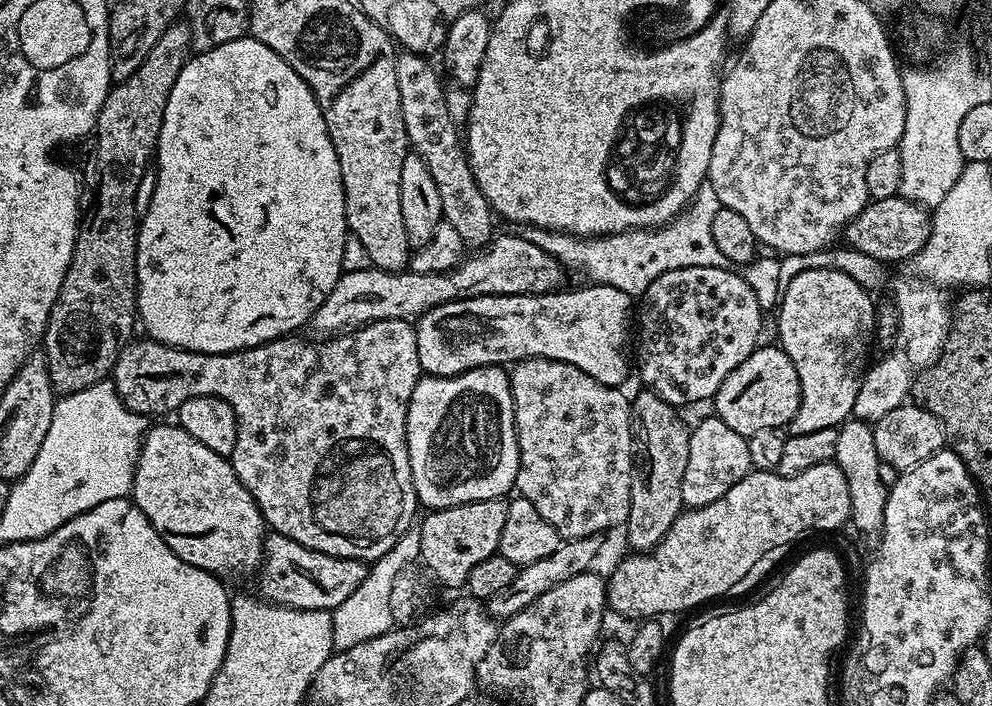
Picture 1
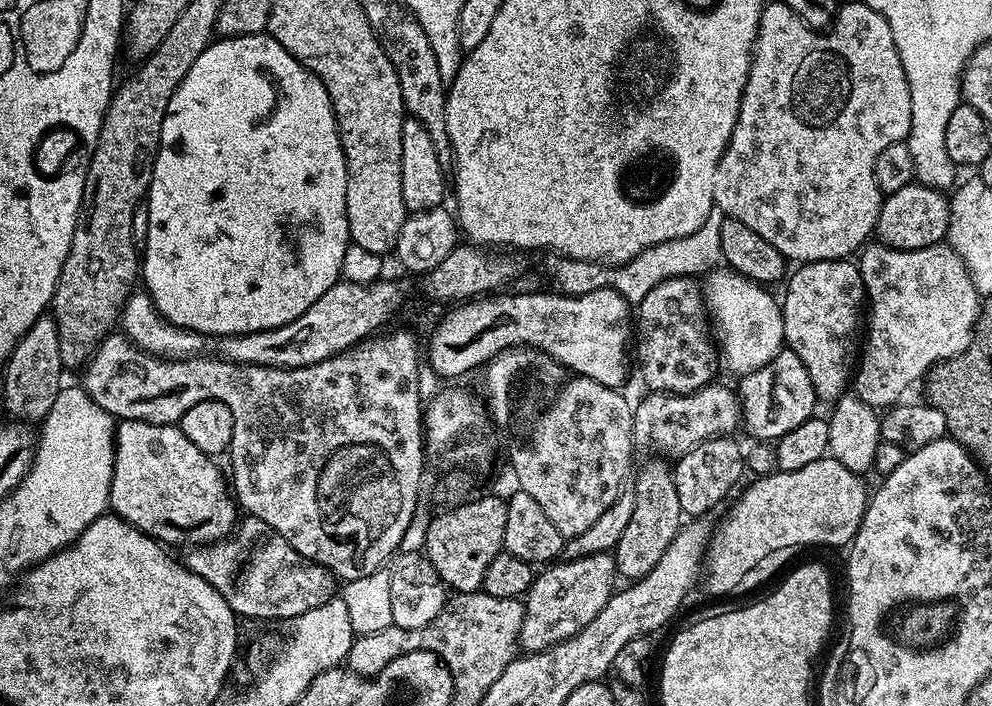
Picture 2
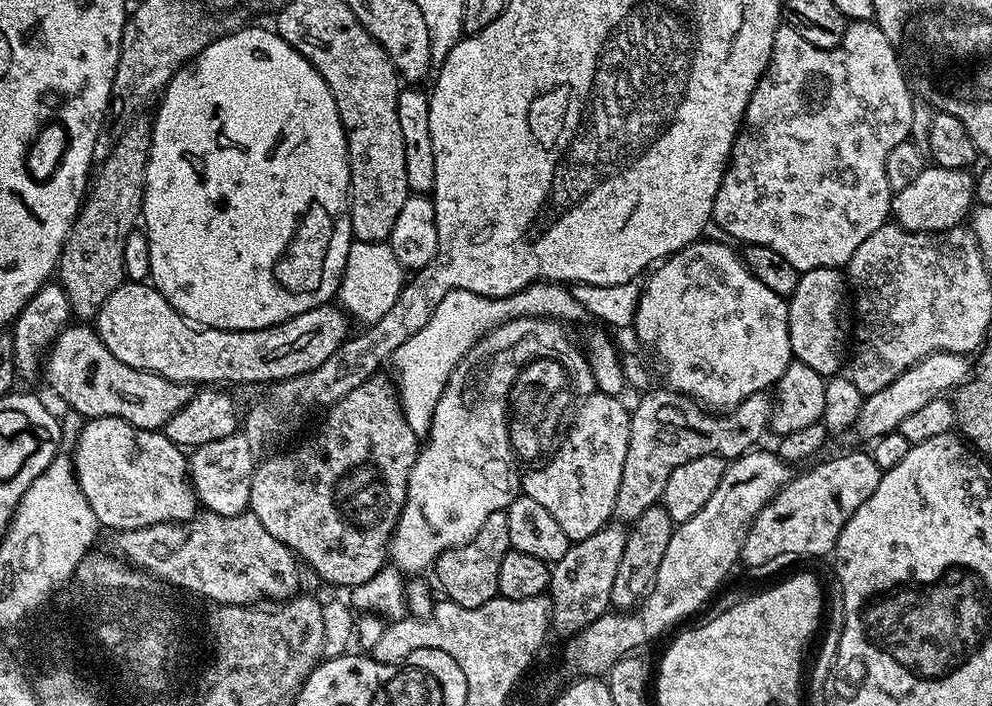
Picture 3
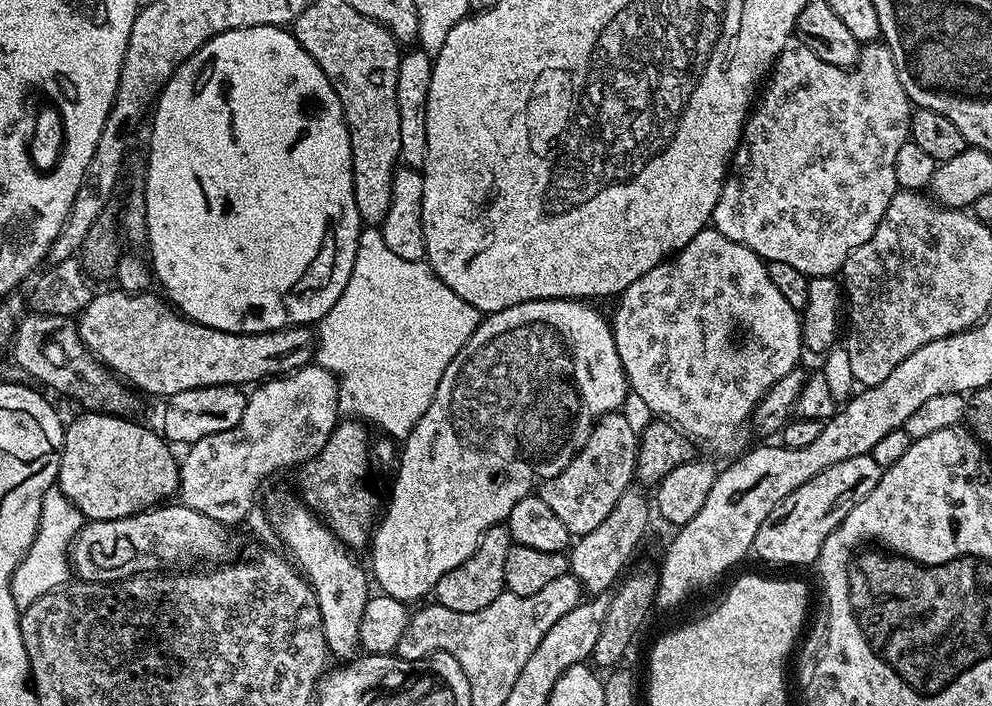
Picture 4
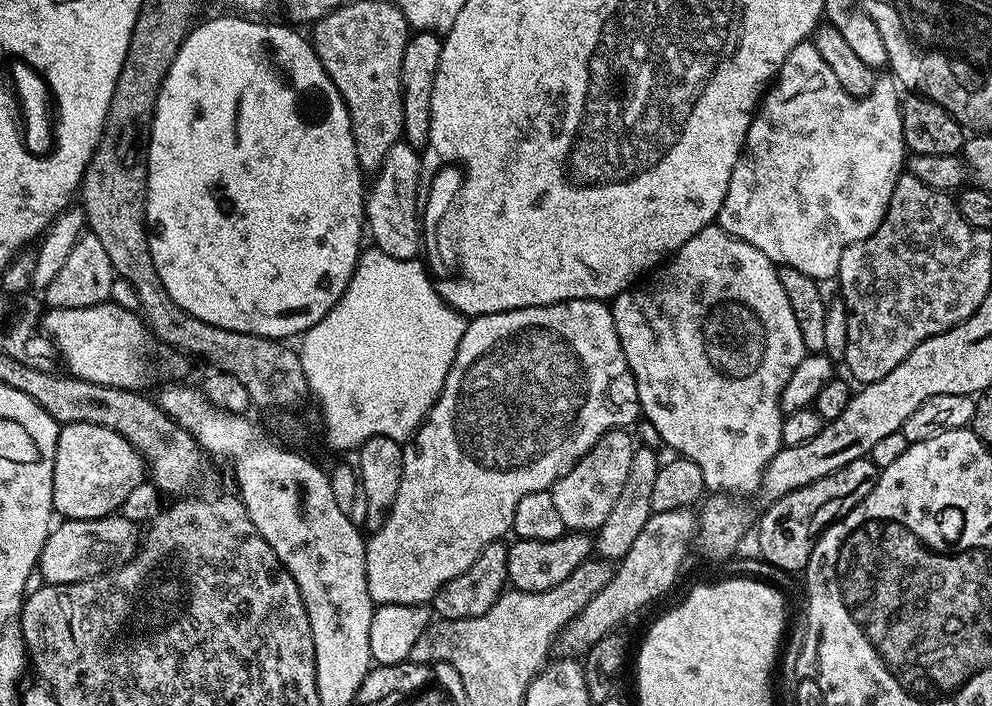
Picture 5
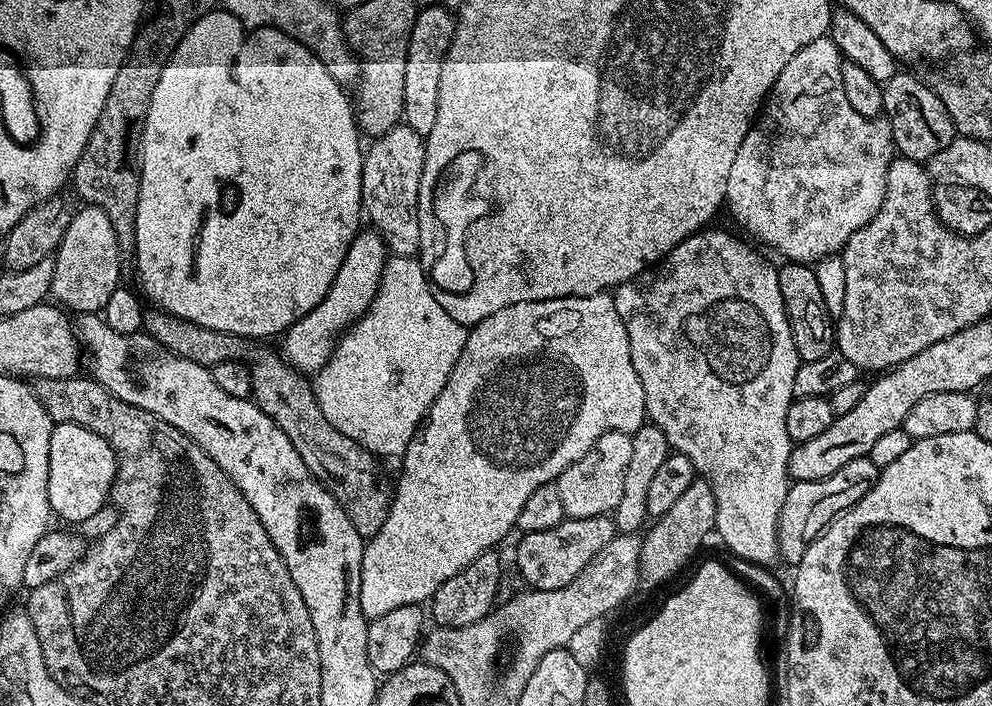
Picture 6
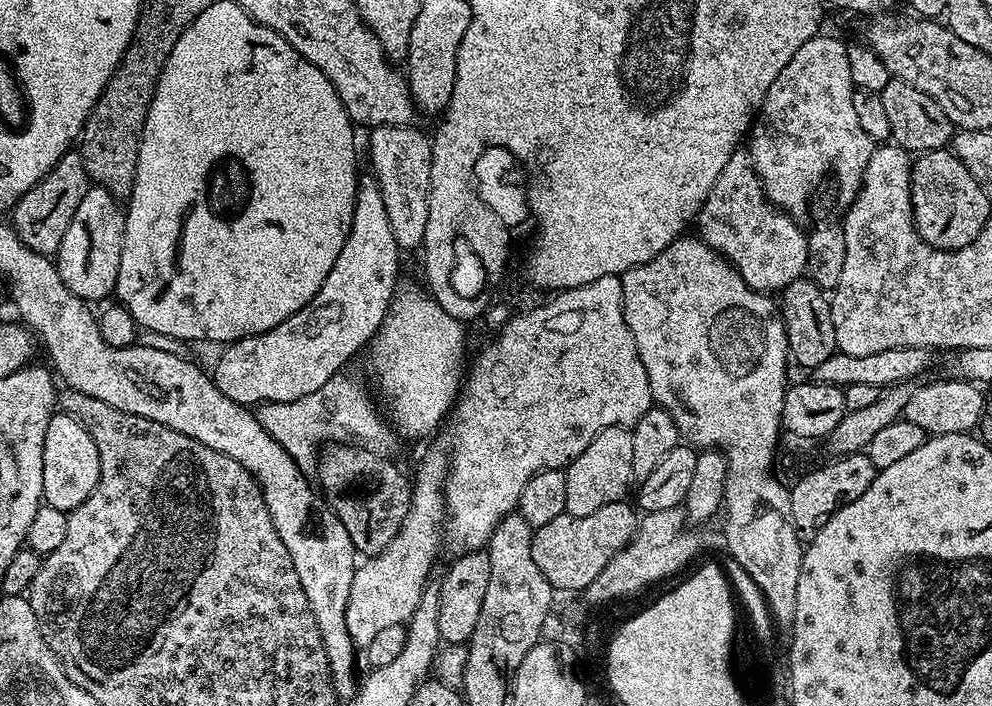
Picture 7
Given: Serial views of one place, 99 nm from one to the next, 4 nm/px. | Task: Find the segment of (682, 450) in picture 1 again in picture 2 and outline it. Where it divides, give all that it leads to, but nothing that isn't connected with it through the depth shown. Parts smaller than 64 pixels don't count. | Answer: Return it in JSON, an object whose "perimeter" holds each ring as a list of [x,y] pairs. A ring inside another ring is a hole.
{"perimeter":[[[652,462],[640,473],[637,471],[636,485],[631,485],[634,494],[634,511],[622,538],[618,538],[614,549],[616,571],[625,581],[641,580],[658,562],[662,562],[662,554],[666,554],[666,546],[674,542],[682,527],[682,513],[678,502],[678,490],[674,490],[672,468],[664,462]]]}

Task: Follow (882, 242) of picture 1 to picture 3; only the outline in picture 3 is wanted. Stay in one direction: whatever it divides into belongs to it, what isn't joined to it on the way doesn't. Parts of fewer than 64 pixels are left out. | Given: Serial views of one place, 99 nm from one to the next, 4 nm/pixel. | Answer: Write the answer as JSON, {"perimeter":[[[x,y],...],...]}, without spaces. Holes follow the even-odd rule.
{"perimeter":[[[925,166],[922,174],[910,182],[910,186],[894,193],[891,215],[895,223],[911,232],[945,232],[961,227],[969,219],[975,198],[976,181],[971,171]]]}

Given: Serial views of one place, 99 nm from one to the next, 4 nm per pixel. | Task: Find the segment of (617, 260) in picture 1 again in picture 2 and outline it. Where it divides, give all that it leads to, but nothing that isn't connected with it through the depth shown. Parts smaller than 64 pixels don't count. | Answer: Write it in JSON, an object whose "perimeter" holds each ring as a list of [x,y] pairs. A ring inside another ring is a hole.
{"perimeter":[[[712,207],[710,214],[706,218],[706,222],[702,222],[702,226],[698,226],[698,230],[694,230],[694,234],[690,234],[686,238],[676,238],[670,242],[662,242],[658,246],[650,246],[646,250],[642,250],[642,254],[638,254],[633,260],[629,260],[623,266],[605,266],[599,262],[591,260],[572,260],[568,256],[559,254],[549,255],[548,272],[552,275],[552,280],[557,289],[565,296],[582,296],[590,294],[594,290],[602,290],[611,286],[616,292],[619,292],[629,305],[639,305],[642,298],[646,298],[646,294],[650,294],[650,290],[654,290],[654,286],[658,286],[658,282],[669,280],[670,278],[678,278],[679,276],[699,277],[701,274],[707,274],[721,267],[724,255],[722,254],[722,222],[725,220],[724,212],[721,208]]]}

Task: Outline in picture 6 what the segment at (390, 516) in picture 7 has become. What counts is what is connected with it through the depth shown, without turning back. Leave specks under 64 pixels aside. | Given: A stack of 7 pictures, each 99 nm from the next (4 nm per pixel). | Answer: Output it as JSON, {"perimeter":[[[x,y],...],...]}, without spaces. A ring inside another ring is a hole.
{"perimeter":[[[163,310],[145,311],[143,331],[166,346],[166,350],[178,354],[178,358],[190,358],[190,362],[198,362],[209,370],[216,364],[231,360],[247,365],[252,381],[251,399],[280,427],[282,434],[290,438],[294,450],[298,450],[298,458],[306,462],[306,470],[310,470],[317,482],[338,501],[354,530],[365,538],[371,538],[382,530],[382,522],[386,522],[388,517],[390,492],[380,481],[377,457],[354,442],[354,438],[346,438],[342,430],[334,430],[334,426],[326,422],[316,401],[316,389],[299,367],[291,368],[278,353],[259,348],[256,345],[259,343],[251,339],[203,328]]]}

